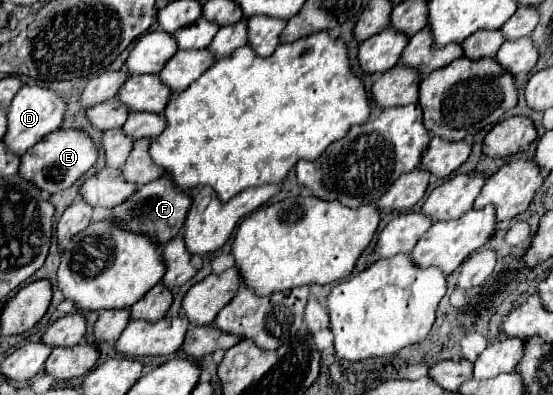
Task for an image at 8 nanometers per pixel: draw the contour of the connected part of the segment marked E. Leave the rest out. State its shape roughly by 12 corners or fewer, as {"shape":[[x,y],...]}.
{"shape":[[55,130],[21,156],[19,176],[55,194],[97,160],[81,130]]}

